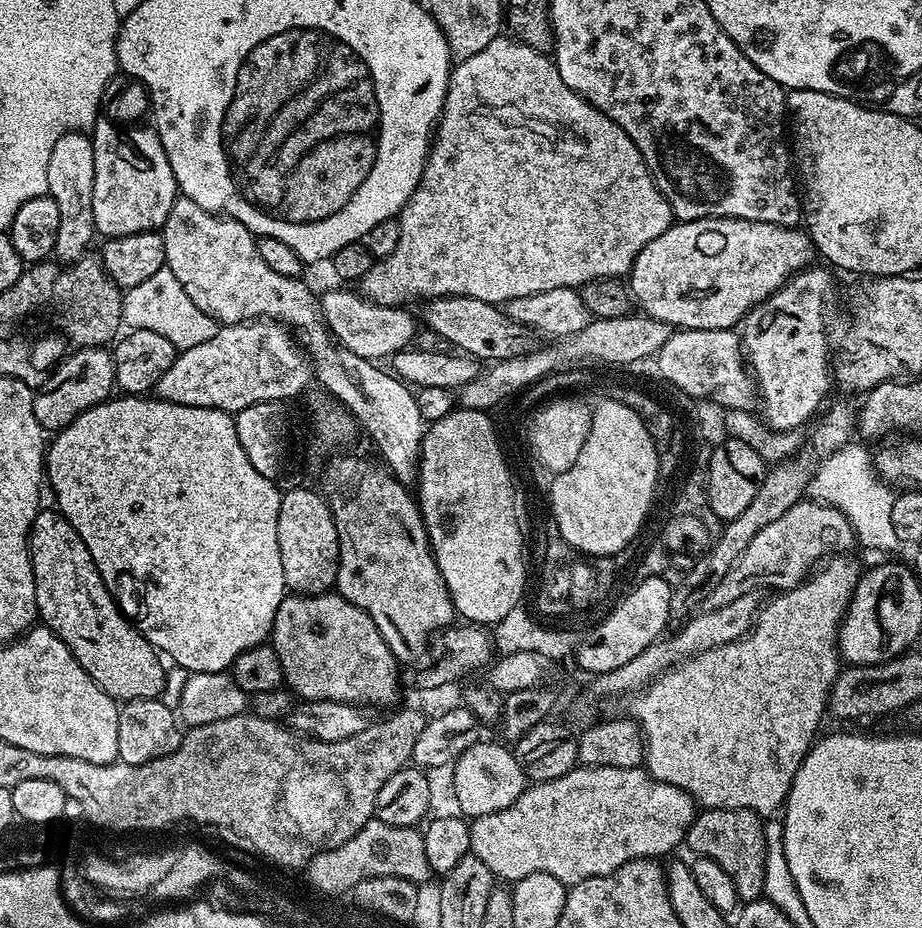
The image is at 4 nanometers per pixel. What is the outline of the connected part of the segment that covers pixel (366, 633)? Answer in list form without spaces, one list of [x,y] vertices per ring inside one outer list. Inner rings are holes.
[[[335,591],[324,592],[320,596],[285,595],[274,618],[270,643],[278,654],[278,662],[282,662],[284,684],[301,701],[329,700],[369,706],[368,704],[384,704],[400,692],[400,672],[396,669],[398,661],[382,638],[378,626],[374,626],[370,614]]]

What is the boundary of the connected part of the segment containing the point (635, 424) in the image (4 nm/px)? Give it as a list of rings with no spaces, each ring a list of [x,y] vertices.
[[[605,398],[604,401],[597,403],[592,408],[597,414],[597,425],[593,427],[590,434],[586,437],[585,457],[576,463],[576,468],[572,468],[572,472],[568,472],[568,476],[564,476],[564,480],[560,480],[560,484],[556,484],[556,500],[550,505],[551,519],[556,522],[562,538],[571,546],[577,548],[579,552],[586,556],[612,556],[615,552],[625,551],[629,546],[628,539],[633,539],[633,531],[638,523],[638,514],[644,513],[644,488],[650,488],[650,476],[652,476],[652,440],[644,440],[644,436],[648,432],[646,426],[638,418],[638,414],[634,414],[630,410],[630,406],[626,406],[622,402]]]

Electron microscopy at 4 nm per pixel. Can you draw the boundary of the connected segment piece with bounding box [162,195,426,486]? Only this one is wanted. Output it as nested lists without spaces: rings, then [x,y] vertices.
[[[177,195],[174,206],[170,210],[170,214],[166,218],[162,229],[162,235],[166,242],[166,258],[164,259],[166,267],[174,274],[174,278],[178,278],[178,282],[182,282],[182,290],[186,290],[186,294],[190,294],[190,299],[194,301],[194,306],[198,306],[198,310],[202,310],[202,314],[209,315],[210,318],[216,320],[218,325],[223,326],[226,324],[243,324],[249,320],[279,320],[281,324],[287,326],[289,329],[294,330],[295,339],[298,341],[301,349],[306,353],[313,369],[314,380],[318,385],[321,384],[326,391],[329,392],[329,397],[335,398],[346,409],[349,416],[357,425],[361,424],[364,427],[364,432],[370,439],[376,443],[376,448],[380,451],[379,459],[383,461],[392,477],[395,478],[400,484],[405,486],[412,486],[420,479],[420,450],[422,442],[424,441],[424,434],[426,431],[426,422],[422,418],[422,414],[418,414],[418,402],[416,401],[416,392],[413,391],[409,385],[405,384],[399,376],[393,374],[391,371],[385,370],[383,372],[379,363],[367,360],[366,358],[358,358],[358,354],[350,354],[350,350],[346,350],[336,337],[328,330],[328,325],[324,322],[324,315],[320,309],[320,302],[317,293],[312,293],[303,283],[305,282],[300,278],[286,278],[286,274],[277,274],[274,270],[270,270],[270,266],[266,266],[266,262],[262,262],[262,254],[258,254],[256,249],[257,237],[253,236],[252,231],[246,226],[242,226],[236,220],[231,220],[229,216],[218,216],[214,212],[207,212],[202,210],[202,206],[198,206],[198,202],[194,202],[190,198],[182,195]]]

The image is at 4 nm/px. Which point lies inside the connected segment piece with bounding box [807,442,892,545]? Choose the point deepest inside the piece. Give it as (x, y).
(845, 479)

